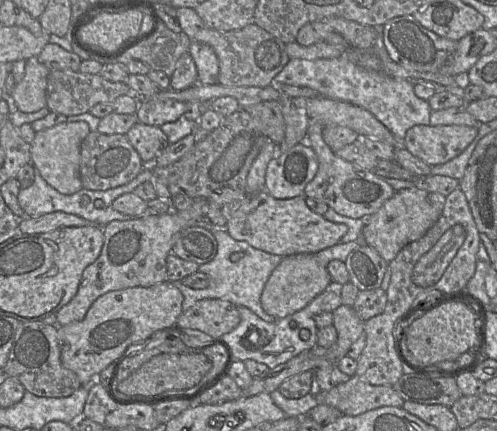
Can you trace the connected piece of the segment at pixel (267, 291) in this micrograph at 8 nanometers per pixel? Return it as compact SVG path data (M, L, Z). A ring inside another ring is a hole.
M301 253L285 256L273 270L260 297L263 310L277 320L303 309L312 299L323 292L331 282L326 267L320 264L315 254Z

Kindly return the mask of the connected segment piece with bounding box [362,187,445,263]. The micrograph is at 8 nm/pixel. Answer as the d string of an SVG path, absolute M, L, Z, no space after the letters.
M418 187L401 189L374 214L368 216L362 228L366 244L374 248L386 262L392 261L410 242L420 239L439 219L445 196Z

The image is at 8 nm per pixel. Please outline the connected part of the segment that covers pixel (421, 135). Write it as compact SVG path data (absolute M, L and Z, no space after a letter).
M415 125L406 132L403 143L415 157L435 166L461 154L477 134L477 126Z

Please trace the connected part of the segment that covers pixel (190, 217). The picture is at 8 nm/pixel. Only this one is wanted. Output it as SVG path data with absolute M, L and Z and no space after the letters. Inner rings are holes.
M197 198L194 201L194 203L189 208L187 208L185 210L167 212L167 213L161 214L160 216L142 216L142 217L137 217L137 218L131 218L128 220L113 220L110 223L108 223L107 225L105 225L103 227L104 243L103 243L101 253L100 253L99 257L95 260L95 262L93 262L92 264L90 264L89 266L87 266L85 268L79 288L78 288L78 291L75 294L75 296L58 311L58 313L56 315L56 320L57 320L56 325L57 326L65 326L70 323L78 322L78 321L82 320L85 317L85 315L86 315L87 311L89 310L89 308L91 307L91 305L93 304L93 302L98 297L100 297L101 295L103 295L107 292L115 291L115 290L122 290L122 289L131 288L131 287L151 287L151 286L154 286L154 285L159 284L161 282L167 281L166 280L166 275L167 275L166 259L167 259L167 256L171 253L174 235L185 228L188 228L191 226L197 226L200 221L209 221L206 217L206 215L208 213L208 205L209 205L209 203L206 200L206 198Z

